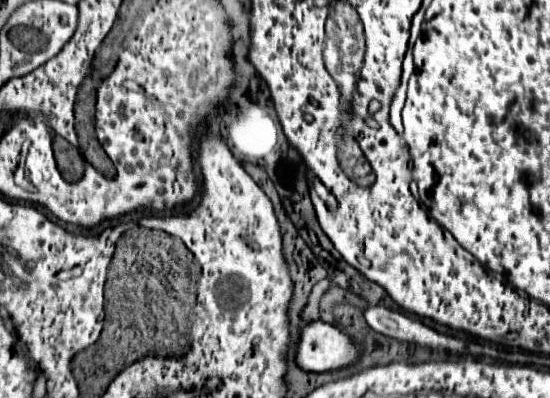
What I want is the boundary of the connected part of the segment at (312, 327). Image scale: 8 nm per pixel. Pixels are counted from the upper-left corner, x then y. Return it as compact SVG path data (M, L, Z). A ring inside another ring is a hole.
M319 321L299 327L295 363L303 371L333 371L351 365L359 357L359 347L335 325Z

